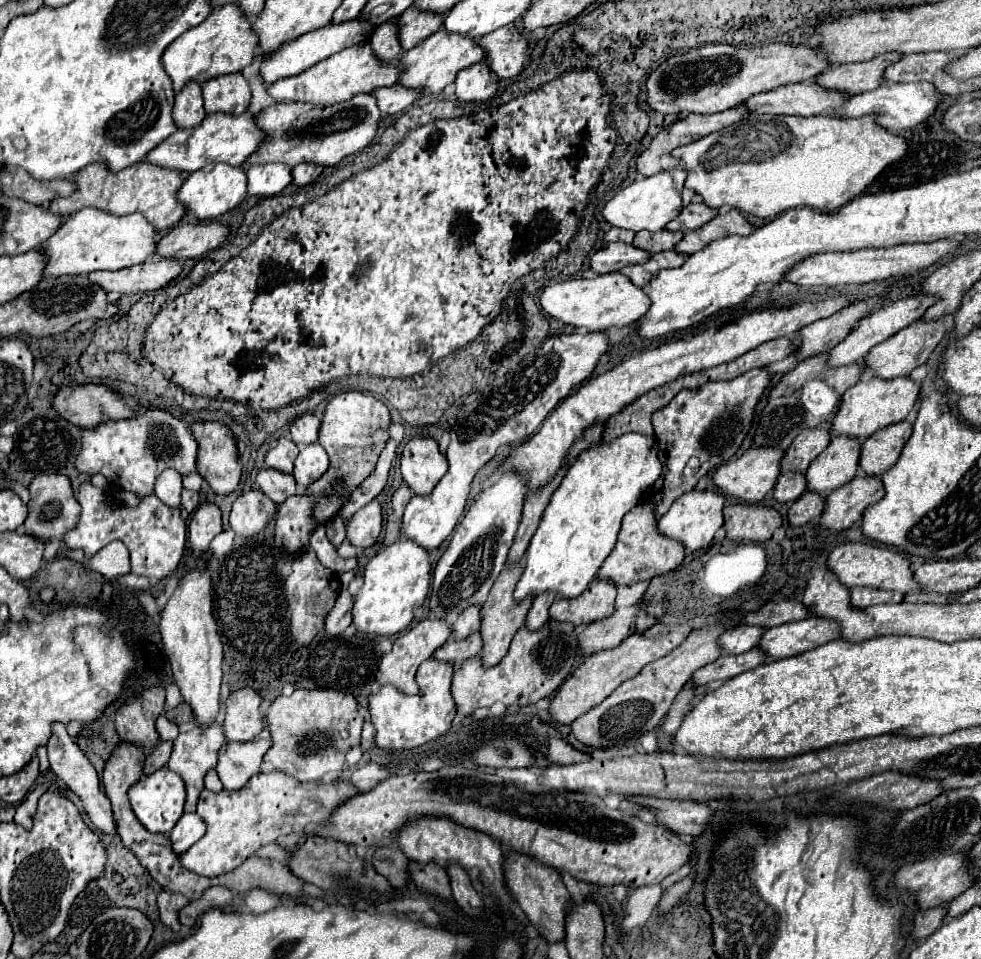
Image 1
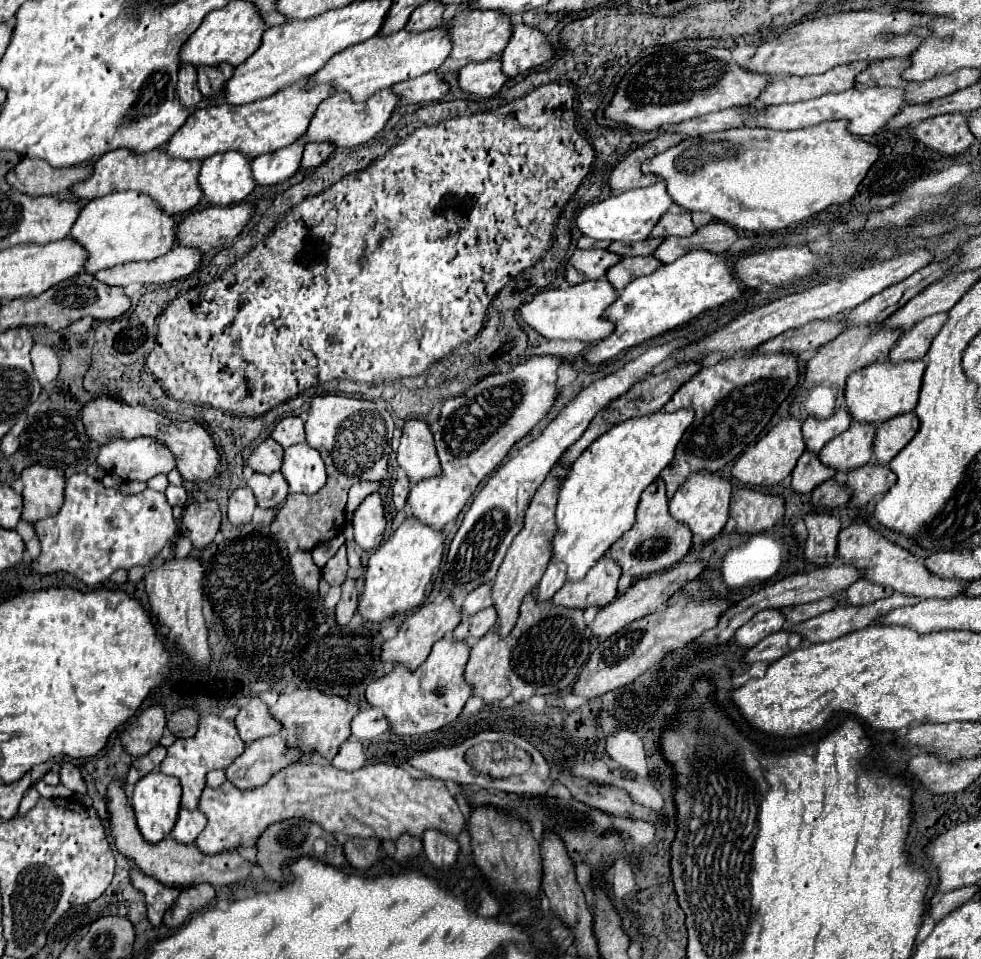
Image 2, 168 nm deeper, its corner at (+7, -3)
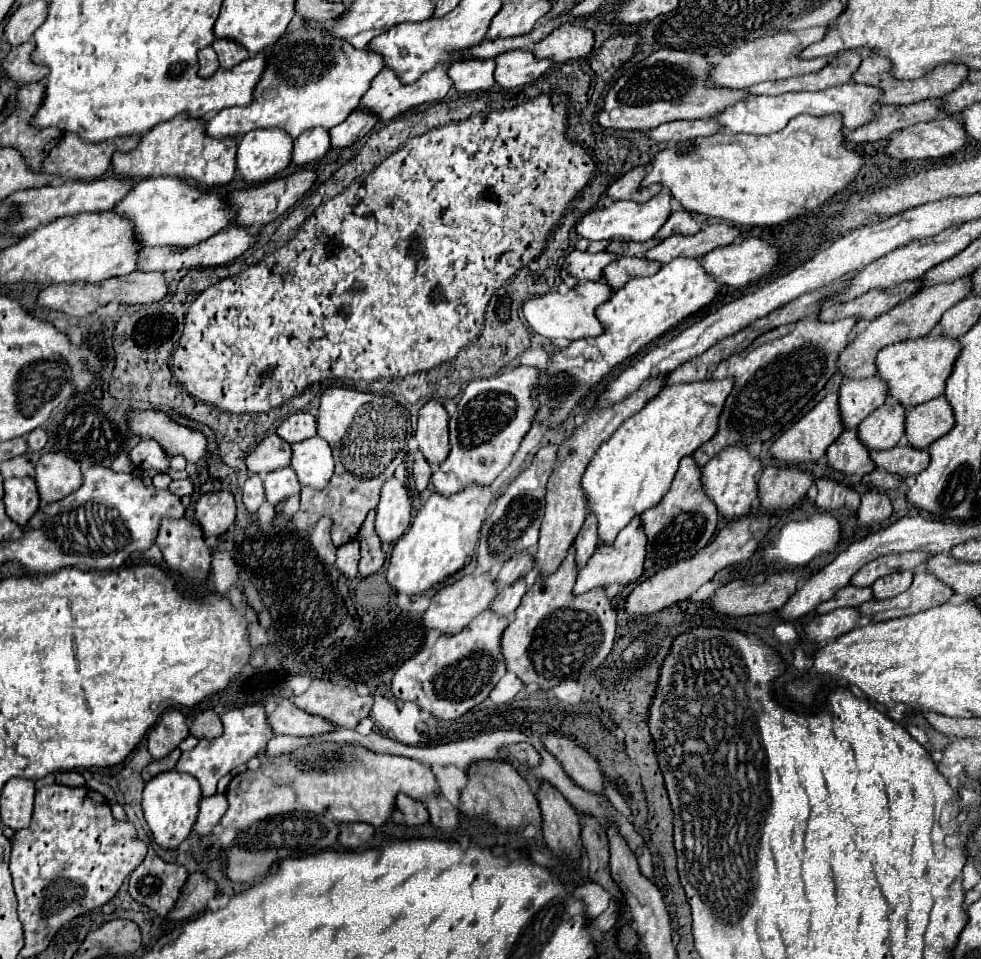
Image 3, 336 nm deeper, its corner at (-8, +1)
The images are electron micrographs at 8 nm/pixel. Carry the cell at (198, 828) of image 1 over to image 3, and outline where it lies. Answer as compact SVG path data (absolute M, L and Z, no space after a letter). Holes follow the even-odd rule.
M217 793L213 797L203 797L199 803L199 815L195 823L195 831L203 837L211 835L213 827L219 823L219 819L227 811L227 799L223 793Z

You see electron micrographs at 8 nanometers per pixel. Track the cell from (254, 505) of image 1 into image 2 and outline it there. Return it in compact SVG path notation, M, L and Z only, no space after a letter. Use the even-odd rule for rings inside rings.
M238 487L232 495L230 495L230 503L228 503L228 519L232 525L246 525L252 519L252 513L256 509L256 499L254 493L248 487Z

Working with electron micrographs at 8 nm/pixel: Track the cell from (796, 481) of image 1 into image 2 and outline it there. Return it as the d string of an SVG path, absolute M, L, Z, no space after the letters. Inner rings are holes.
M804 451L802 457L798 459L798 465L792 473L792 489L796 493L810 493L814 487L818 487L820 483L834 479L838 471L832 471L830 467L824 467L818 459L818 453L810 453Z

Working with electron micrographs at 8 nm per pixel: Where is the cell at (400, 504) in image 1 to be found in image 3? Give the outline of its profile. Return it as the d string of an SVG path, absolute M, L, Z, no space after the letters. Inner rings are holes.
M415 457L415 463L413 463L413 477L415 477L415 487L419 493L425 491L429 479L431 479L431 465L425 463L423 457Z

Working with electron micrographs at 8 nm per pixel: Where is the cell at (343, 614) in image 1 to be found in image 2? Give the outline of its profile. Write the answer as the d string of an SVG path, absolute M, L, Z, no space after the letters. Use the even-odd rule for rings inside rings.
M346 579L342 583L342 597L336 605L336 621L340 627L348 625L354 617L354 611L358 607L358 591L356 591L356 579Z

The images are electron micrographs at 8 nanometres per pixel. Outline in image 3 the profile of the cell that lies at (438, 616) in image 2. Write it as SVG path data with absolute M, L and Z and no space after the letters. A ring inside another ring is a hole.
M465 575L463 579L439 589L433 597L431 597L431 605L423 615L423 627L425 629L437 629L443 635L455 635L459 633L463 627L467 627L467 623L471 619L475 619L481 611L485 611L489 607L489 603L495 597L495 583L493 579L489 579L489 575Z

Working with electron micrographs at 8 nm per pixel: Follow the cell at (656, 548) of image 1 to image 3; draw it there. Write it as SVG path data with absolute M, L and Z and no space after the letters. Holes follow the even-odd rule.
M685 457L679 463L677 475L671 483L671 489L659 501L659 507L653 507L651 511L645 511L641 515L641 529L647 535L647 557L659 567L661 567L663 557L665 557L665 561L669 561L669 563L665 563L665 567L675 565L677 561L693 557L699 549L707 547L713 539L713 533L719 523L719 515L715 511L715 505L701 493L699 475L701 475L701 469L695 467L691 457ZM699 513L703 515L703 523L699 523L701 521Z

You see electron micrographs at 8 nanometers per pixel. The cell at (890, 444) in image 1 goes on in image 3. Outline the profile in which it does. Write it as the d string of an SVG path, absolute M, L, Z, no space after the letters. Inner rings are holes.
M943 397L931 399L907 411L905 437L915 449L925 449L953 427L953 411Z

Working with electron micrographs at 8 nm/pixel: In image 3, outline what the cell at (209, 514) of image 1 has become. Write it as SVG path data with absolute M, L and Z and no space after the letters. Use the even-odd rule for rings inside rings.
M227 491L205 493L197 501L195 515L205 537L219 537L235 521L235 499Z

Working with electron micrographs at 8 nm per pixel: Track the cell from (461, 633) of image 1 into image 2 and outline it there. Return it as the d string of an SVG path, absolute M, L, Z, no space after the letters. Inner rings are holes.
M484 583L466 597L462 611L464 611L464 615L474 615L490 605L492 605L492 583Z

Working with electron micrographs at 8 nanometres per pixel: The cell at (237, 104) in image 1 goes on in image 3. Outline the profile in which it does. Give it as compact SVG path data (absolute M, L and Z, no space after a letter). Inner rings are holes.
M215 39L211 43L211 47L215 49L215 53L219 57L219 65L223 69L233 69L235 65L239 65L241 61L245 61L249 57L245 47L239 47L239 43L227 43L227 39Z

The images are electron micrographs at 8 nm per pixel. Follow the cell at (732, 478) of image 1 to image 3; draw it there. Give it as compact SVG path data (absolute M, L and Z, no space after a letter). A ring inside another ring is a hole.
M827 395L823 401L819 401L807 415L803 415L793 427L789 427L769 449L771 457L783 465L801 465L801 463L815 463L819 461L827 447L841 435L843 427L839 423L839 407L837 407L837 395Z

